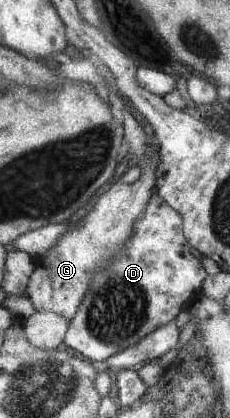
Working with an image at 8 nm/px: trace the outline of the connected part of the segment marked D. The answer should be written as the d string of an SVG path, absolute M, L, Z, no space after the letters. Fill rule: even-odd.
M153 189L154 194L151 196L149 200L148 206L146 207L146 212L144 216L136 221L136 224L133 228L132 236L129 238L128 243L124 246L124 251L122 254L116 258L112 264L103 272L98 272L98 274L93 278L91 287L87 292L87 295L84 297L84 300L81 302L80 308L77 310L77 313L73 316L73 319L70 321L67 333L65 334L62 347L69 347L69 349L73 349L73 351L77 351L77 353L81 353L87 358L89 361L107 361L109 357L123 351L125 348L136 344L141 338L144 338L148 333L167 325L169 322L173 322L180 309L185 307L185 303L195 295L195 293L199 293L202 287L203 280L207 275L205 269L203 268L203 264L201 263L201 259L195 257L195 255L191 254L190 245L188 244L187 238L183 233L182 228L182 217L180 213L177 213L177 210L174 210L172 207L169 207L156 194L155 189Z

